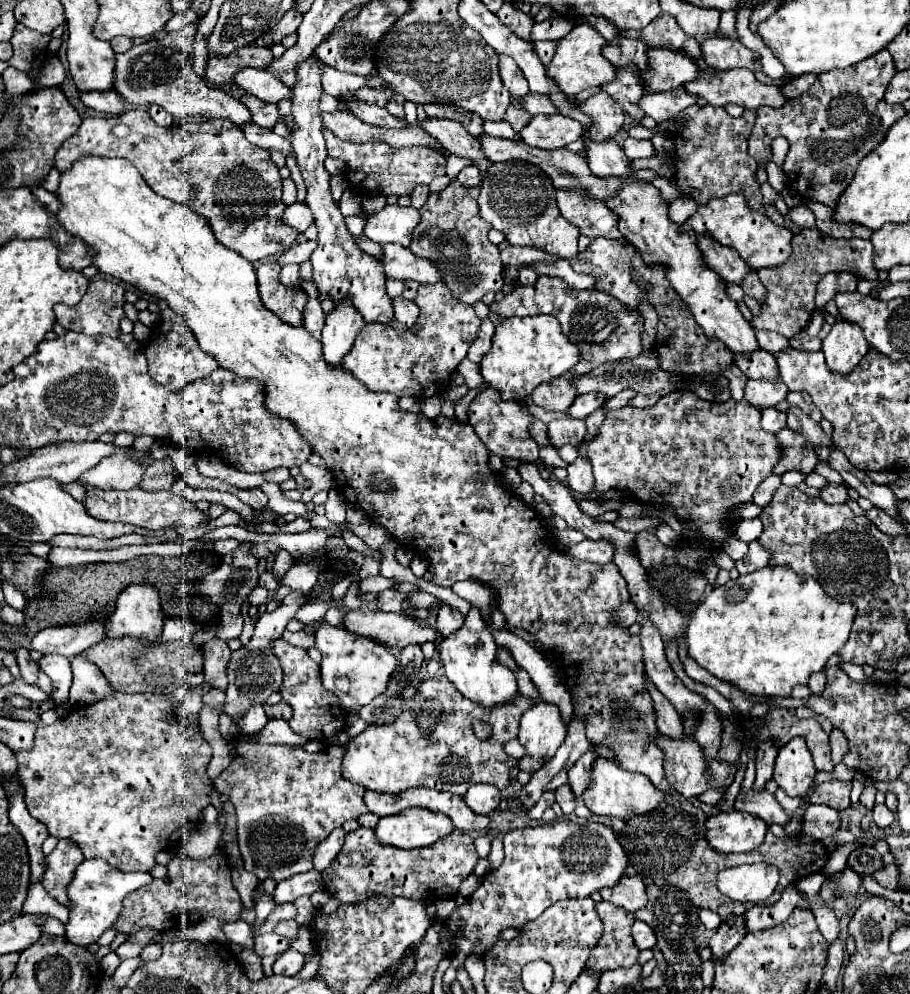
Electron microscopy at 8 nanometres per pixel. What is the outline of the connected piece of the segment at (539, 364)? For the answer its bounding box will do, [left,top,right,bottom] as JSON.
[479,316,579,400]

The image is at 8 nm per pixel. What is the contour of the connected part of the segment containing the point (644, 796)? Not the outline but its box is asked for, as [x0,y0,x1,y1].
[583,758,667,820]

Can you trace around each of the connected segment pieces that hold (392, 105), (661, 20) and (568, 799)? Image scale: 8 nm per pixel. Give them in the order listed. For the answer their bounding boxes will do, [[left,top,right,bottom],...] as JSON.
[[387,94,407,126],[618,14,685,48],[555,784,575,816]]

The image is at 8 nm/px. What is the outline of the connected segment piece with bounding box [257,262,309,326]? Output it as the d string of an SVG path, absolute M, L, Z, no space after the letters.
M265 262L257 268L261 302L265 304L265 308L269 308L277 318L281 318L289 326L301 326L303 308L309 296L303 290L285 286L279 280L279 270L281 266L277 262Z

